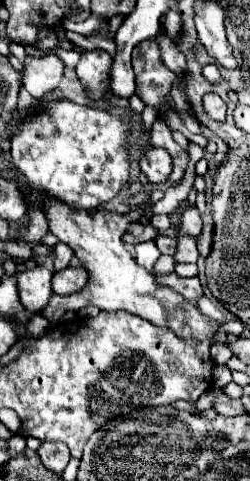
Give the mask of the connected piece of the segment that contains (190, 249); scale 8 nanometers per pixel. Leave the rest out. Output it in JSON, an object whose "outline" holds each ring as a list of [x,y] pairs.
{"outline":[[[181,201],[179,205],[179,213],[175,217],[175,235],[177,235],[177,253],[175,253],[175,261],[180,263],[196,263],[199,258],[199,252],[195,247],[195,237],[187,237],[179,233],[179,225],[181,225],[181,215],[183,211],[189,207],[189,201]]]}

